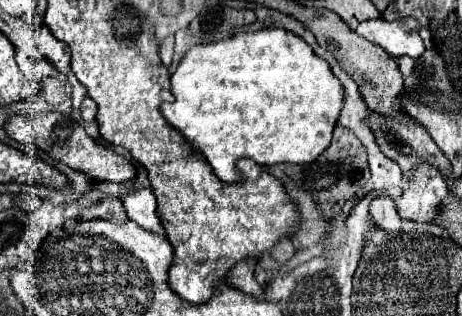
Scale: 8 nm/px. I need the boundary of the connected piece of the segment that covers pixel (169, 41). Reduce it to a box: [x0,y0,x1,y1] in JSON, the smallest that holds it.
[161,35,173,67]

